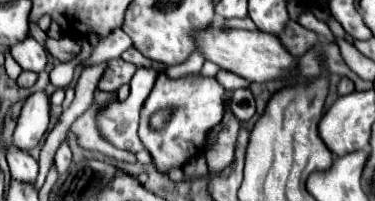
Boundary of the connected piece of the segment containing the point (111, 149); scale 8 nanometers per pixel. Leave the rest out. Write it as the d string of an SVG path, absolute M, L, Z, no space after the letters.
M93 103L85 113L74 121L72 133L78 137L78 143L80 143L84 149L98 151L98 153L104 153L104 155L108 155L108 157L134 163L136 157L134 157L132 153L126 153L126 151L122 151L122 149L116 149L114 145L110 145L110 143L106 143L106 141L102 139L102 135L100 135L98 129L96 129L95 117L98 109L99 105Z

